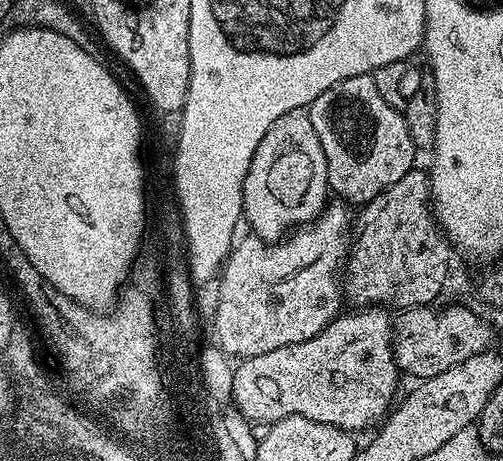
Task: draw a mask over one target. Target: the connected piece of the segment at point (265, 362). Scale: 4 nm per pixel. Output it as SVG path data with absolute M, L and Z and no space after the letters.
M363 306L358 310L347 311L329 321L321 334L305 342L281 346L277 350L269 350L269 354L257 354L242 361L234 369L235 377L229 391L230 399L235 399L237 412L247 421L262 426L270 426L290 415L301 415L313 422L342 428L350 434L358 434L374 420L382 421L392 407L391 399L401 379L399 367L395 365L393 320L379 306Z

